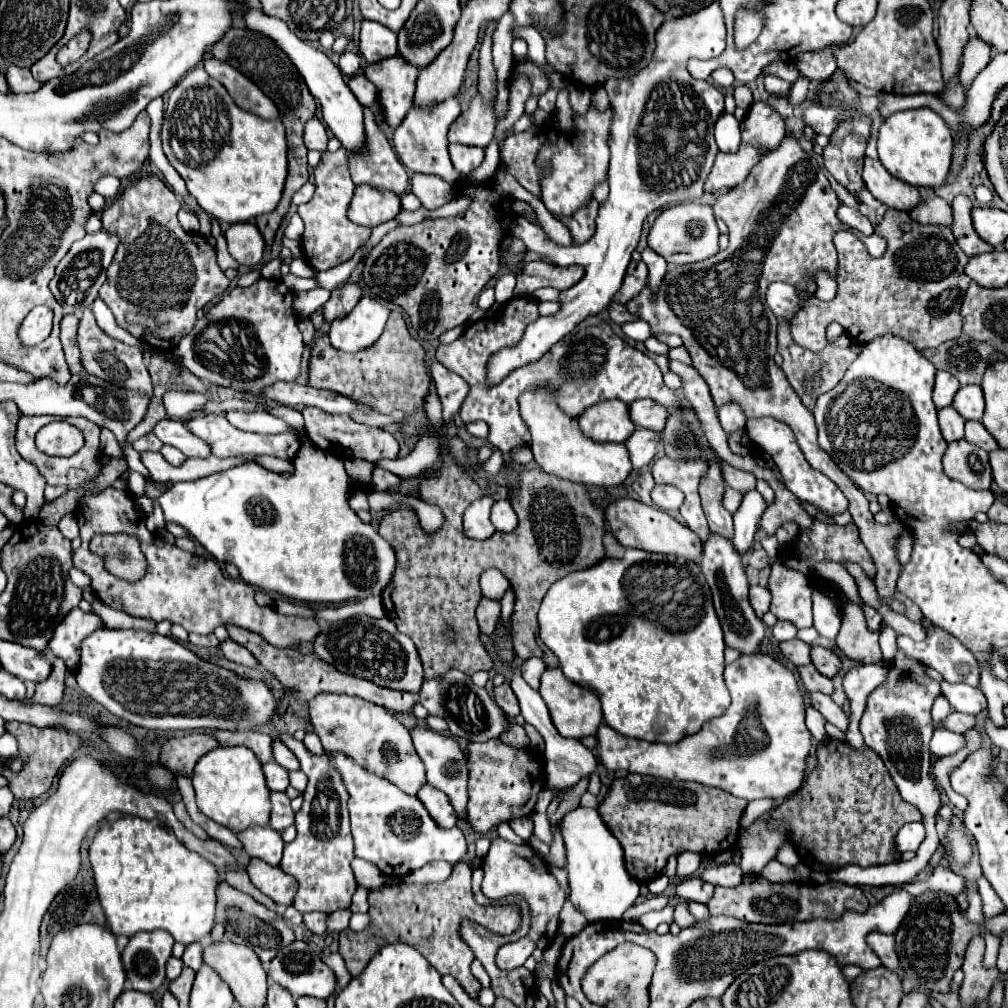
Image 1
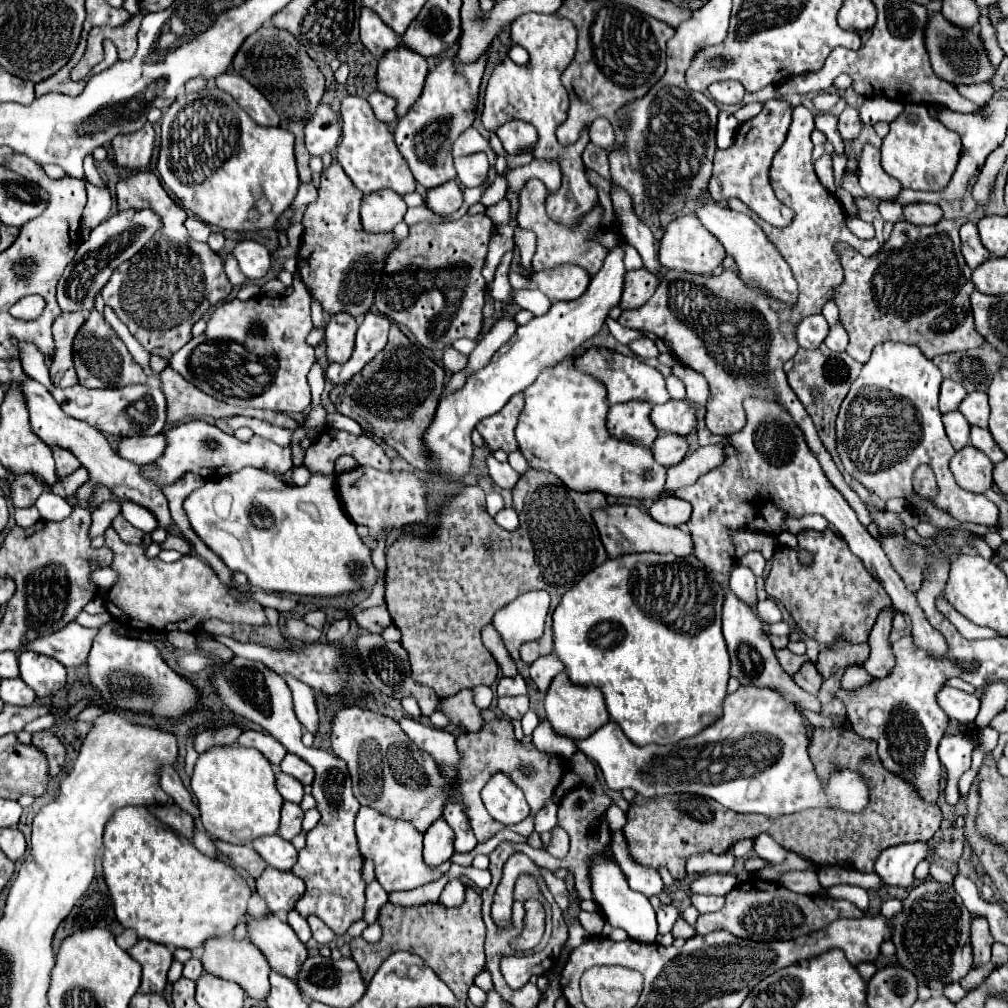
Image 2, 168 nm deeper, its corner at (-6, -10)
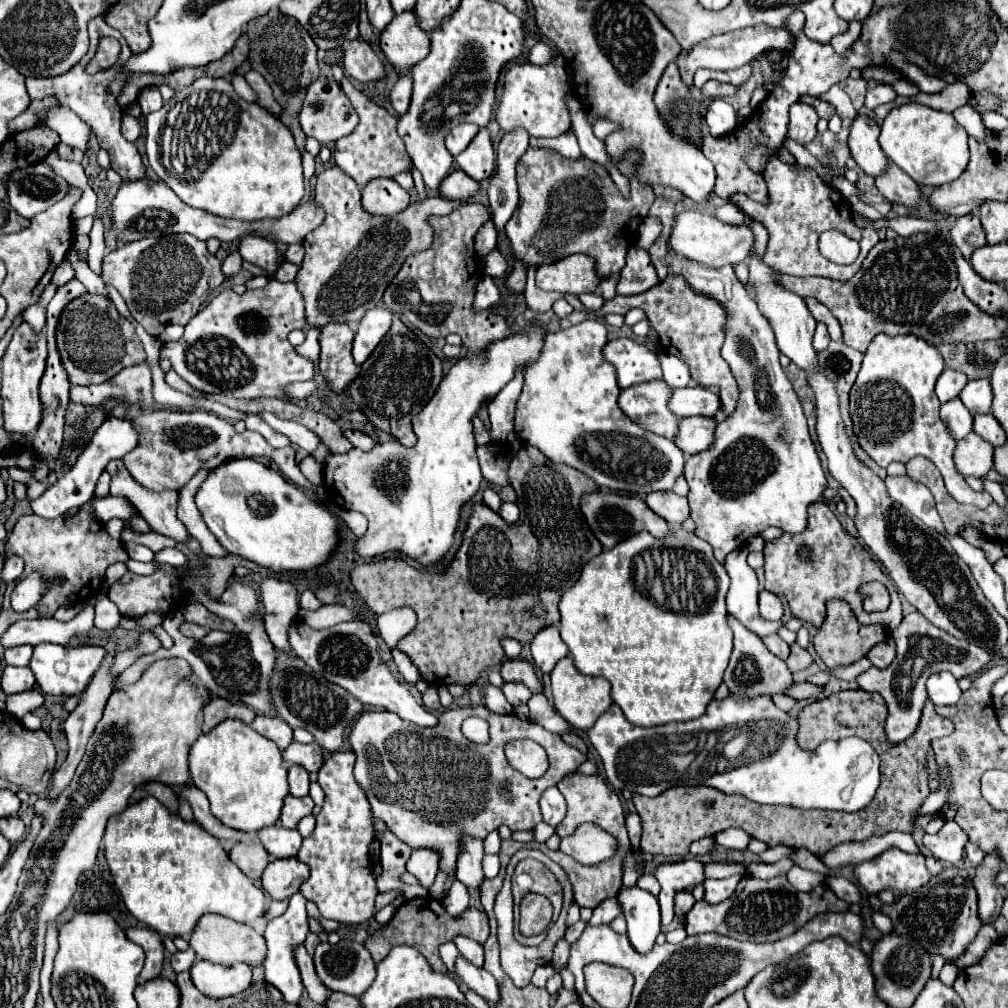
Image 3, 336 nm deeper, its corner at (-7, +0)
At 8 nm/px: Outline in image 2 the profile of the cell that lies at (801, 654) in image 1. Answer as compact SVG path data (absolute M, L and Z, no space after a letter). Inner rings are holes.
M788 648L776 650L776 656L778 656L778 662L784 668L784 672L788 672L790 676L794 676L802 668L802 662L810 662L810 658L806 654L804 656L796 656Z

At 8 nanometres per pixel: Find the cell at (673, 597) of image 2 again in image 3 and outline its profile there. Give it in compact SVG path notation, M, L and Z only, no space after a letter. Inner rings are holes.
M673 526L663 538L637 532L589 560L577 584L559 602L559 632L581 674L603 676L611 682L611 698L631 724L687 722L705 712L731 656L733 636L727 626L727 590L727 570L715 560L711 546L693 532L683 526Z

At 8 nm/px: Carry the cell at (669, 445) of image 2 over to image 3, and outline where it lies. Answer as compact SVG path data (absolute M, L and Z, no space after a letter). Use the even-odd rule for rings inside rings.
M705 416L683 418L681 424L679 424L675 444L685 454L697 454L697 452L705 450L707 444L711 444L715 428L717 428L715 418L705 418Z

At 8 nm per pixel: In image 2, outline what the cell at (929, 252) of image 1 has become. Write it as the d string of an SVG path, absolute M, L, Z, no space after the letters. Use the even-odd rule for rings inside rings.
M942 220L938 226L918 228L910 222L896 222L890 238L884 242L878 254L864 258L862 254L850 250L850 246L838 246L838 256L842 258L844 282L838 286L834 294L834 302L840 308L840 324L850 336L848 354L858 362L868 362L872 348L880 342L894 340L904 344L914 344L922 350L926 358L934 358L938 354L958 352L978 348L984 338L978 336L972 320L970 294L976 290L970 274L970 266L960 252L960 236L958 230L964 224L958 220Z

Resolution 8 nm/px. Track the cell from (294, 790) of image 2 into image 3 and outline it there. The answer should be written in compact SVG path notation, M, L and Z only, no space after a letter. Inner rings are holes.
M303 766L289 768L289 790L291 796L303 798L309 794L309 772Z

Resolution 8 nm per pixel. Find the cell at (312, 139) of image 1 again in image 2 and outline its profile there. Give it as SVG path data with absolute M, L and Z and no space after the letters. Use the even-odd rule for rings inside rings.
M322 102L314 118L306 124L306 148L312 156L334 152L340 140L340 122L328 102Z

